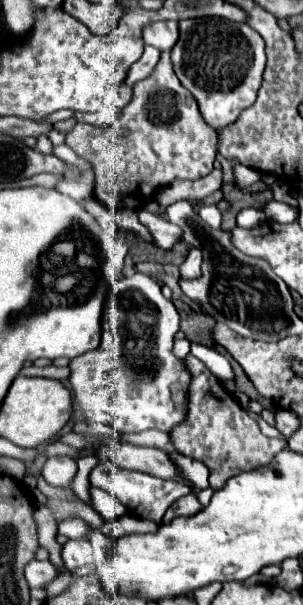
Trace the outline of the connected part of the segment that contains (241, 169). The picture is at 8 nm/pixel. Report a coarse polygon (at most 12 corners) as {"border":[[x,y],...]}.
{"border":[[240,163],[234,165],[235,180],[249,186],[260,173]]}

